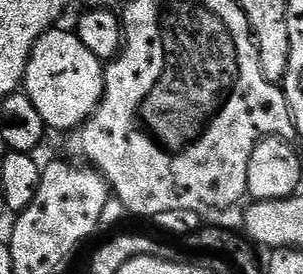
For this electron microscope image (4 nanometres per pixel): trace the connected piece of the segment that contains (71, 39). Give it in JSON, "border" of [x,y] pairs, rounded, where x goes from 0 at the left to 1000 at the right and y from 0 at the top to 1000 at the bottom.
{"border":[[[201,102],[158,106],[116,157],[89,230],[76,332],[102,361],[102,376],[116,376],[116,405],[129,405],[129,420],[142,420],[149,453],[165,474],[238,478],[261,467],[327,391],[347,343],[347,237],[323,208],[300,201],[300,186],[287,186],[287,172],[274,172],[251,117],[228,109],[224,120],[221,109]]]}

